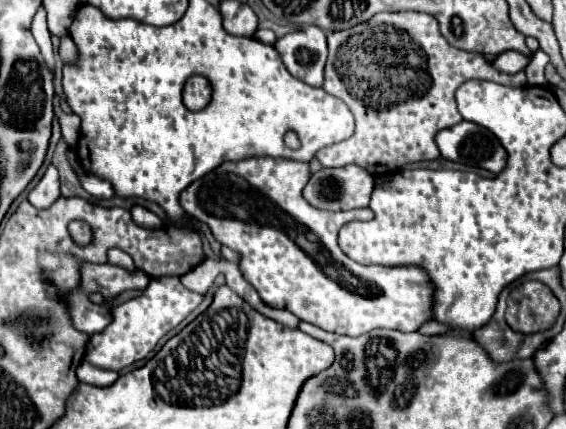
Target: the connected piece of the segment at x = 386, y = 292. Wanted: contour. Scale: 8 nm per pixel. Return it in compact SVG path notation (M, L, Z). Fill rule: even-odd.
M241 159L235 163L221 163L215 171L193 181L181 193L181 207L197 221L207 223L213 237L241 253L239 267L245 279L257 289L261 299L277 309L287 309L301 321L313 323L323 331L359 337L373 329L397 329L403 333L417 331L423 323L433 319L435 287L429 275L419 265L385 267L359 265L351 261L337 245L339 229L349 221L371 221L373 211L359 208L335 213L319 211L303 199L303 187L311 177L309 163L291 159Z

